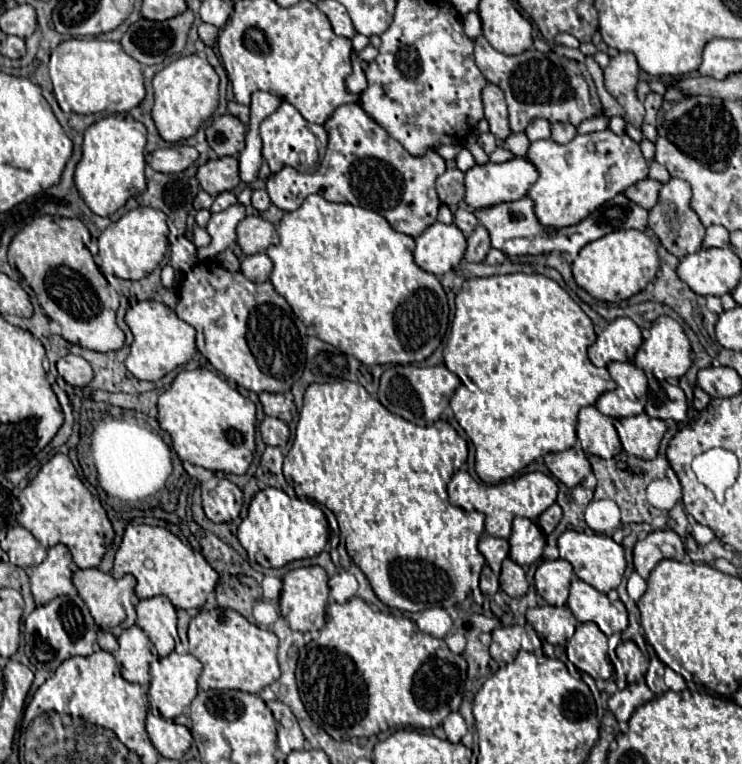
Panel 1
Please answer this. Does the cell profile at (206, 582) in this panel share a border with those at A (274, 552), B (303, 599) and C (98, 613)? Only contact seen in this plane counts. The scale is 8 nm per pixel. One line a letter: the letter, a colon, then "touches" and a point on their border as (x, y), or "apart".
A: apart
B: apart
C: touches (123, 576)

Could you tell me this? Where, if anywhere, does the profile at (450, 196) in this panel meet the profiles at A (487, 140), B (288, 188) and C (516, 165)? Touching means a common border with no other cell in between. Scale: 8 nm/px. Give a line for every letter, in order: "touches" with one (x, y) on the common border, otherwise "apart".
A: apart
B: touches (436, 188)
C: touches (464, 185)

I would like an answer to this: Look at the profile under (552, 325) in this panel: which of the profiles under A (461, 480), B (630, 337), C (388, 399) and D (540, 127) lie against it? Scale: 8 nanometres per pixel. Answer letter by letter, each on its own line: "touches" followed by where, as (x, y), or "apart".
A: touches (499, 482)
B: touches (589, 357)
C: touches (459, 380)
D: apart

